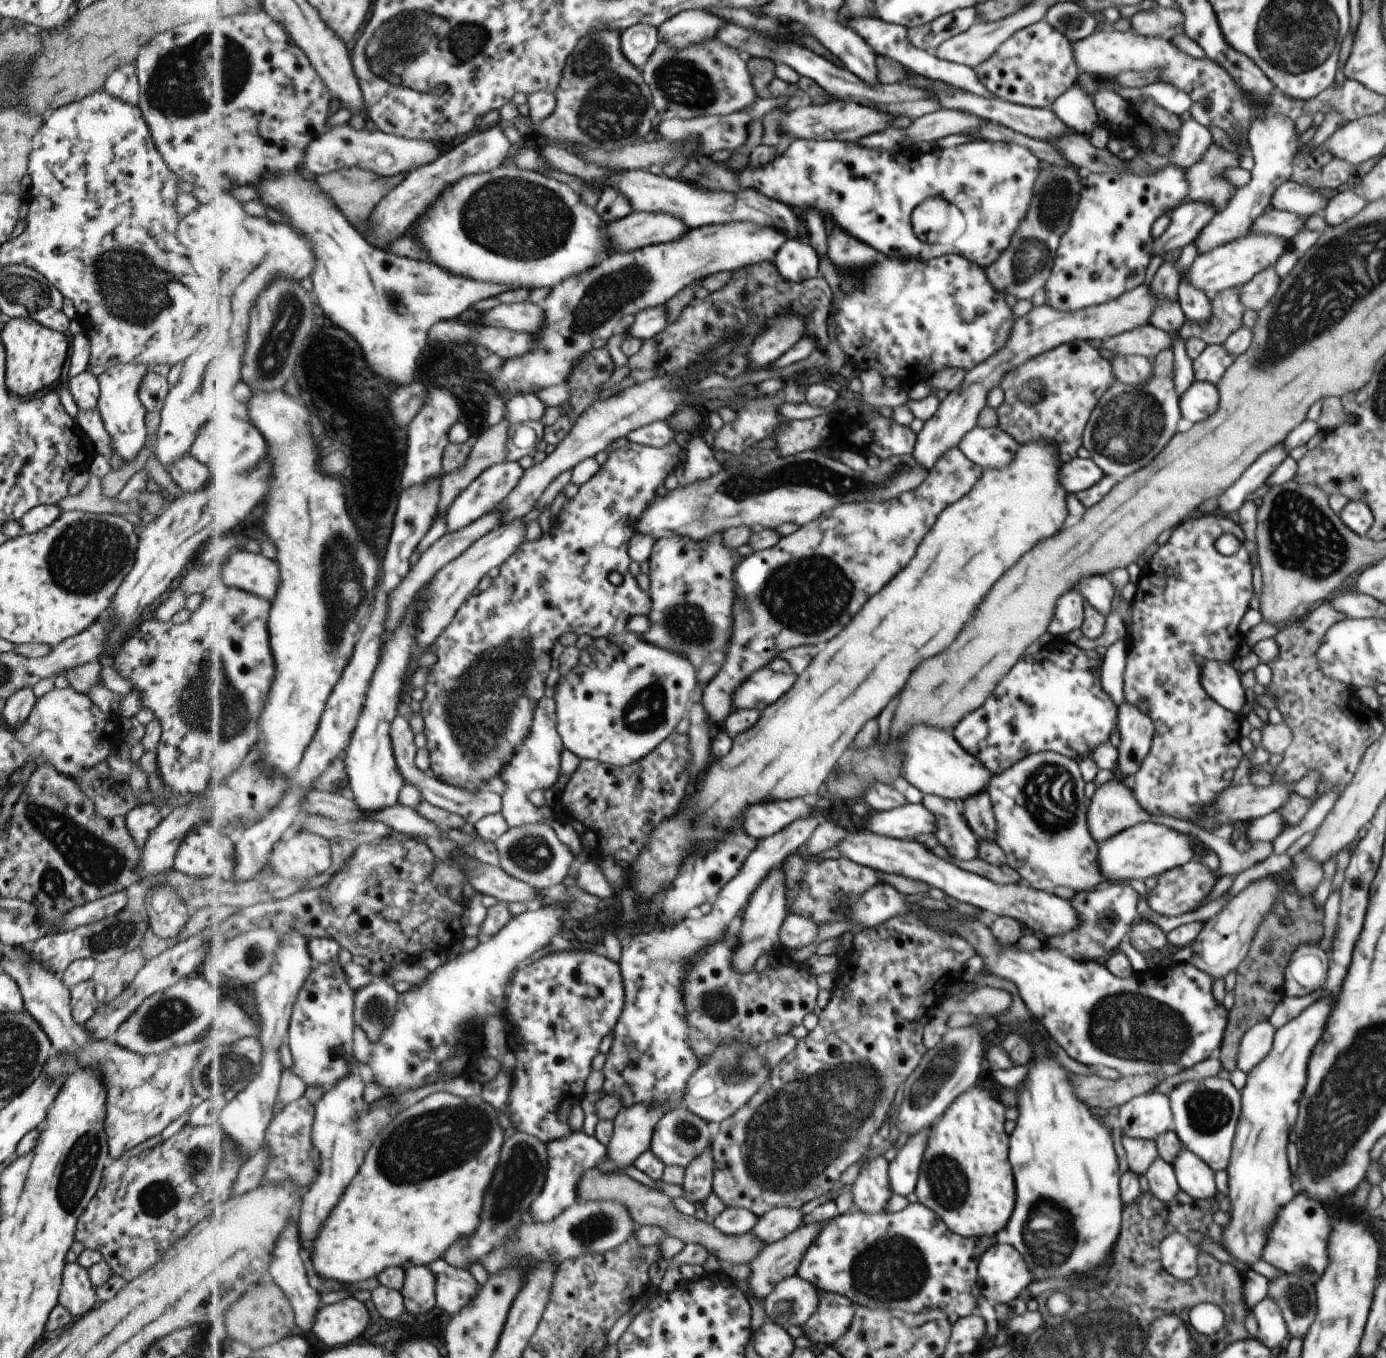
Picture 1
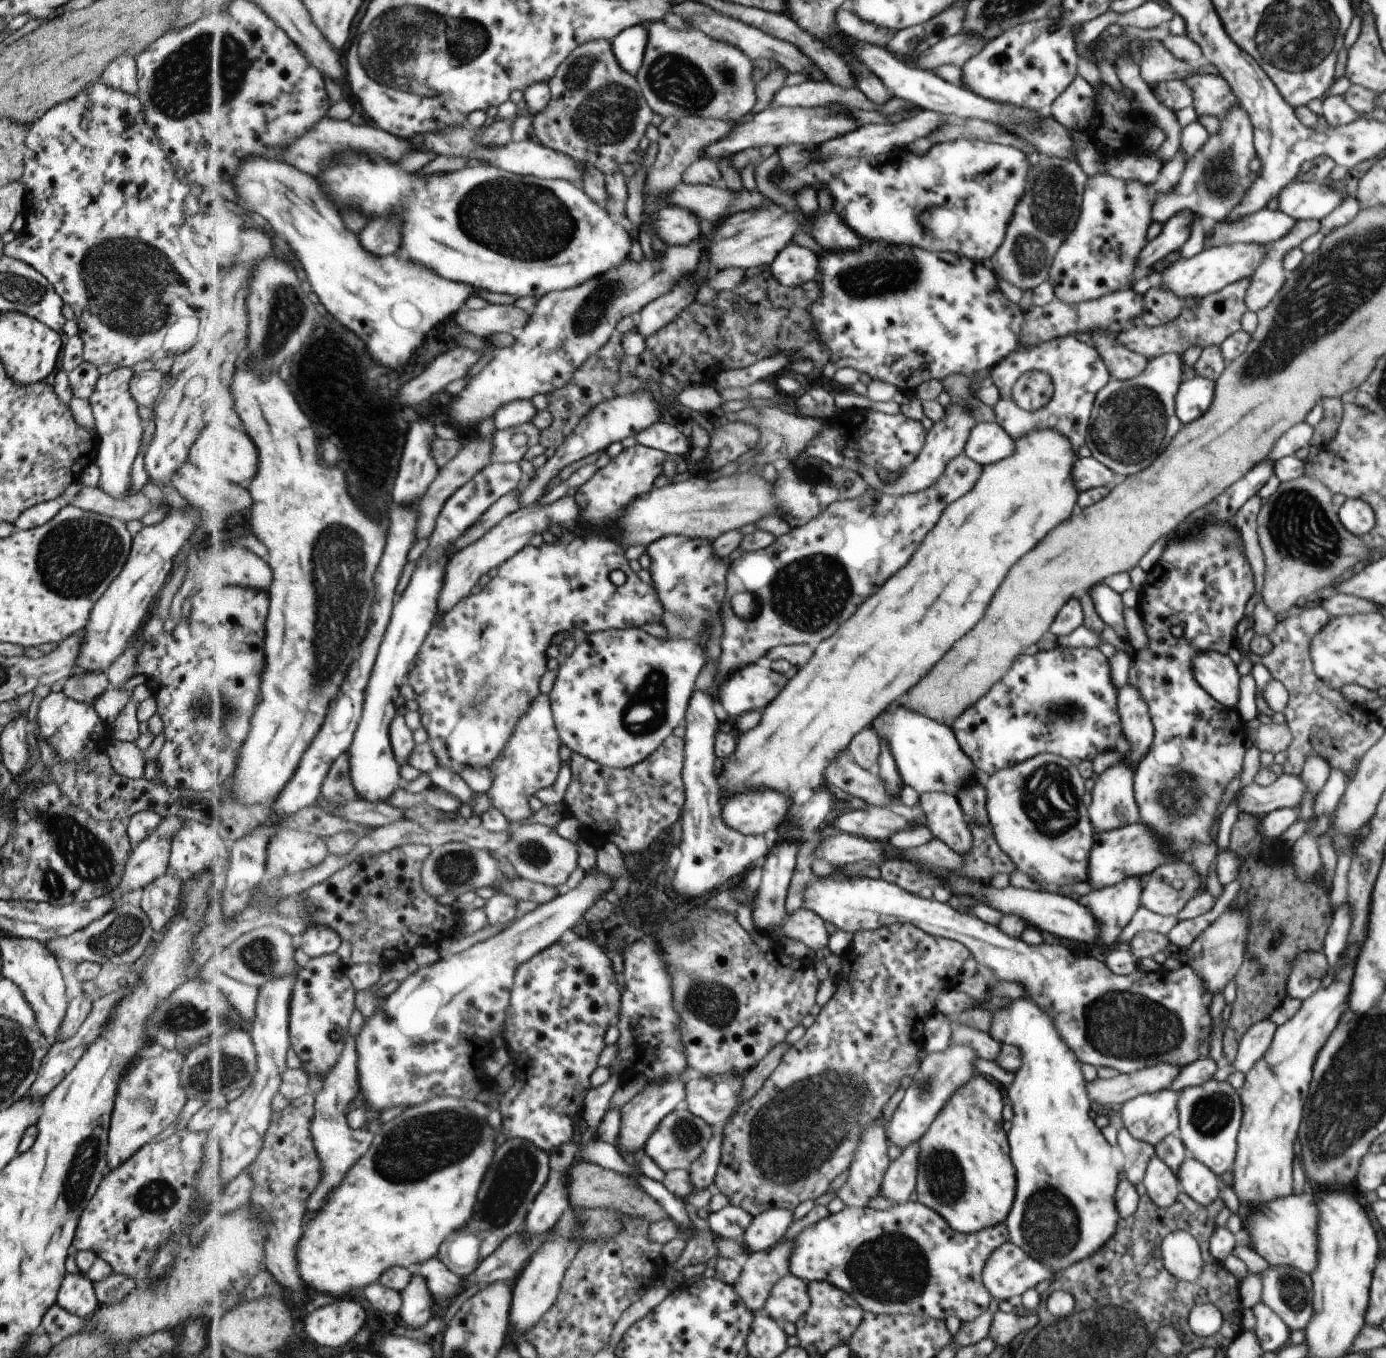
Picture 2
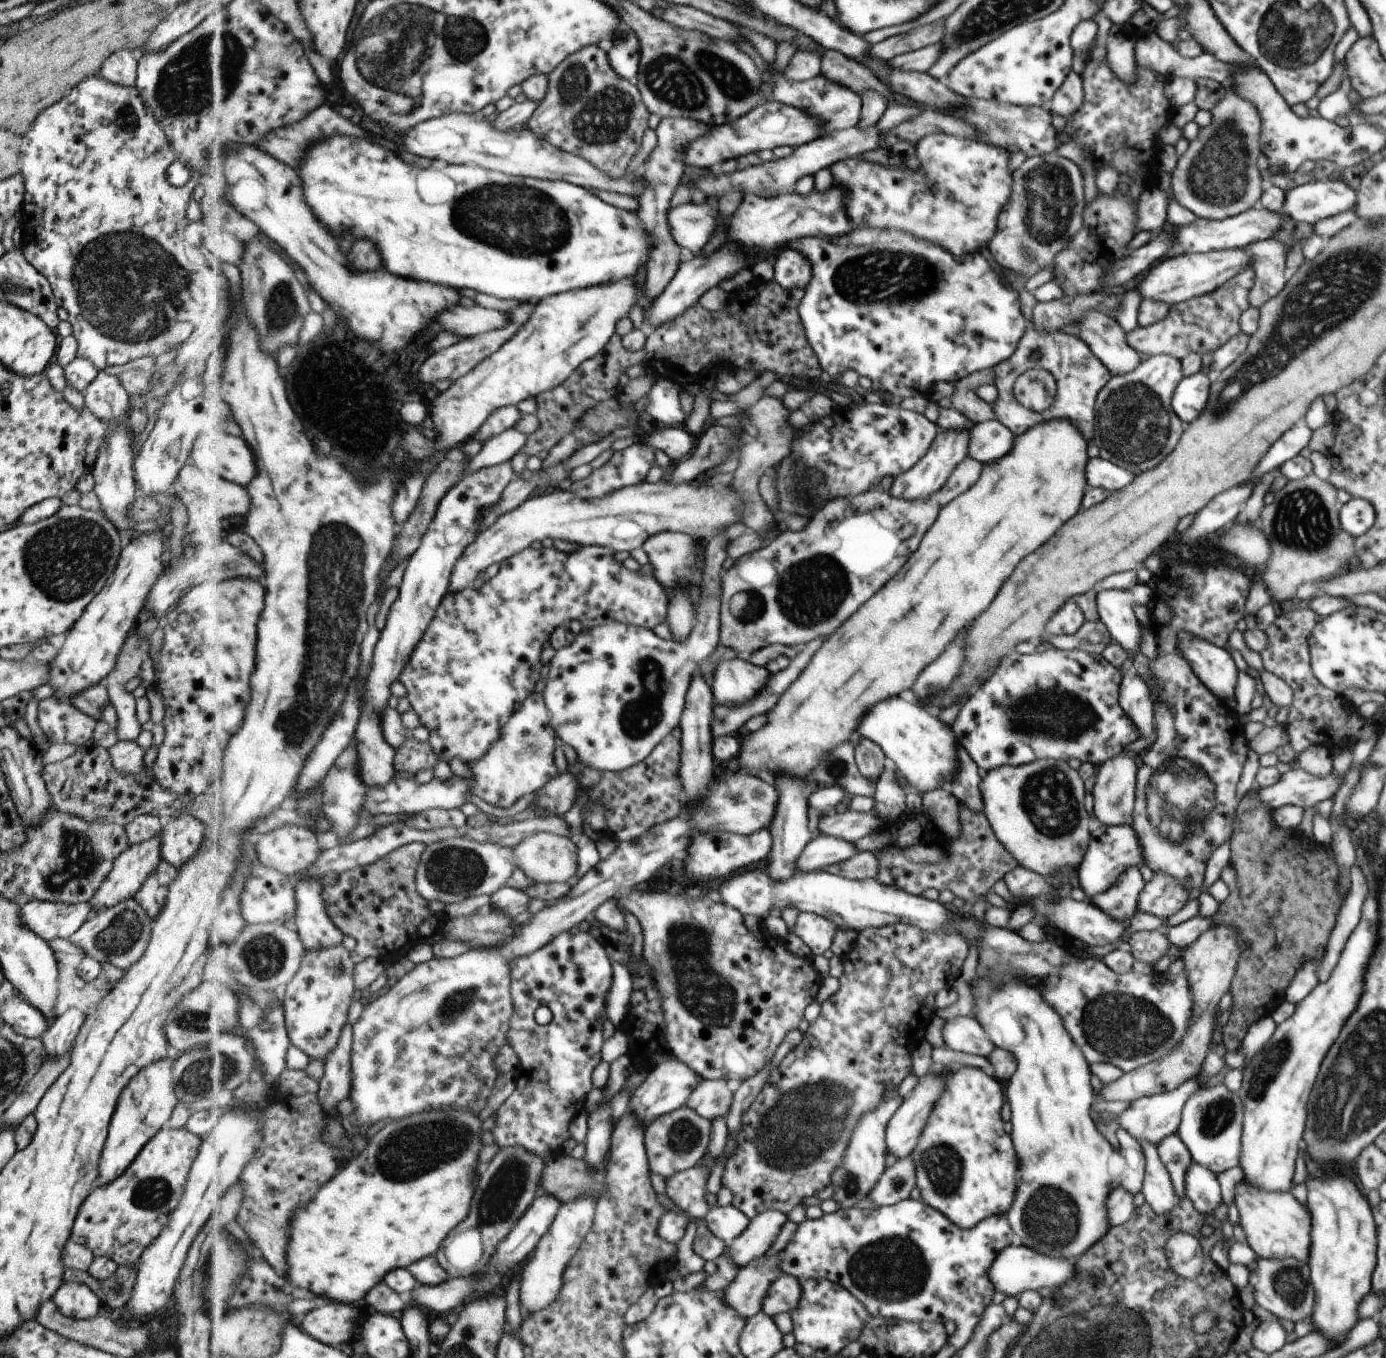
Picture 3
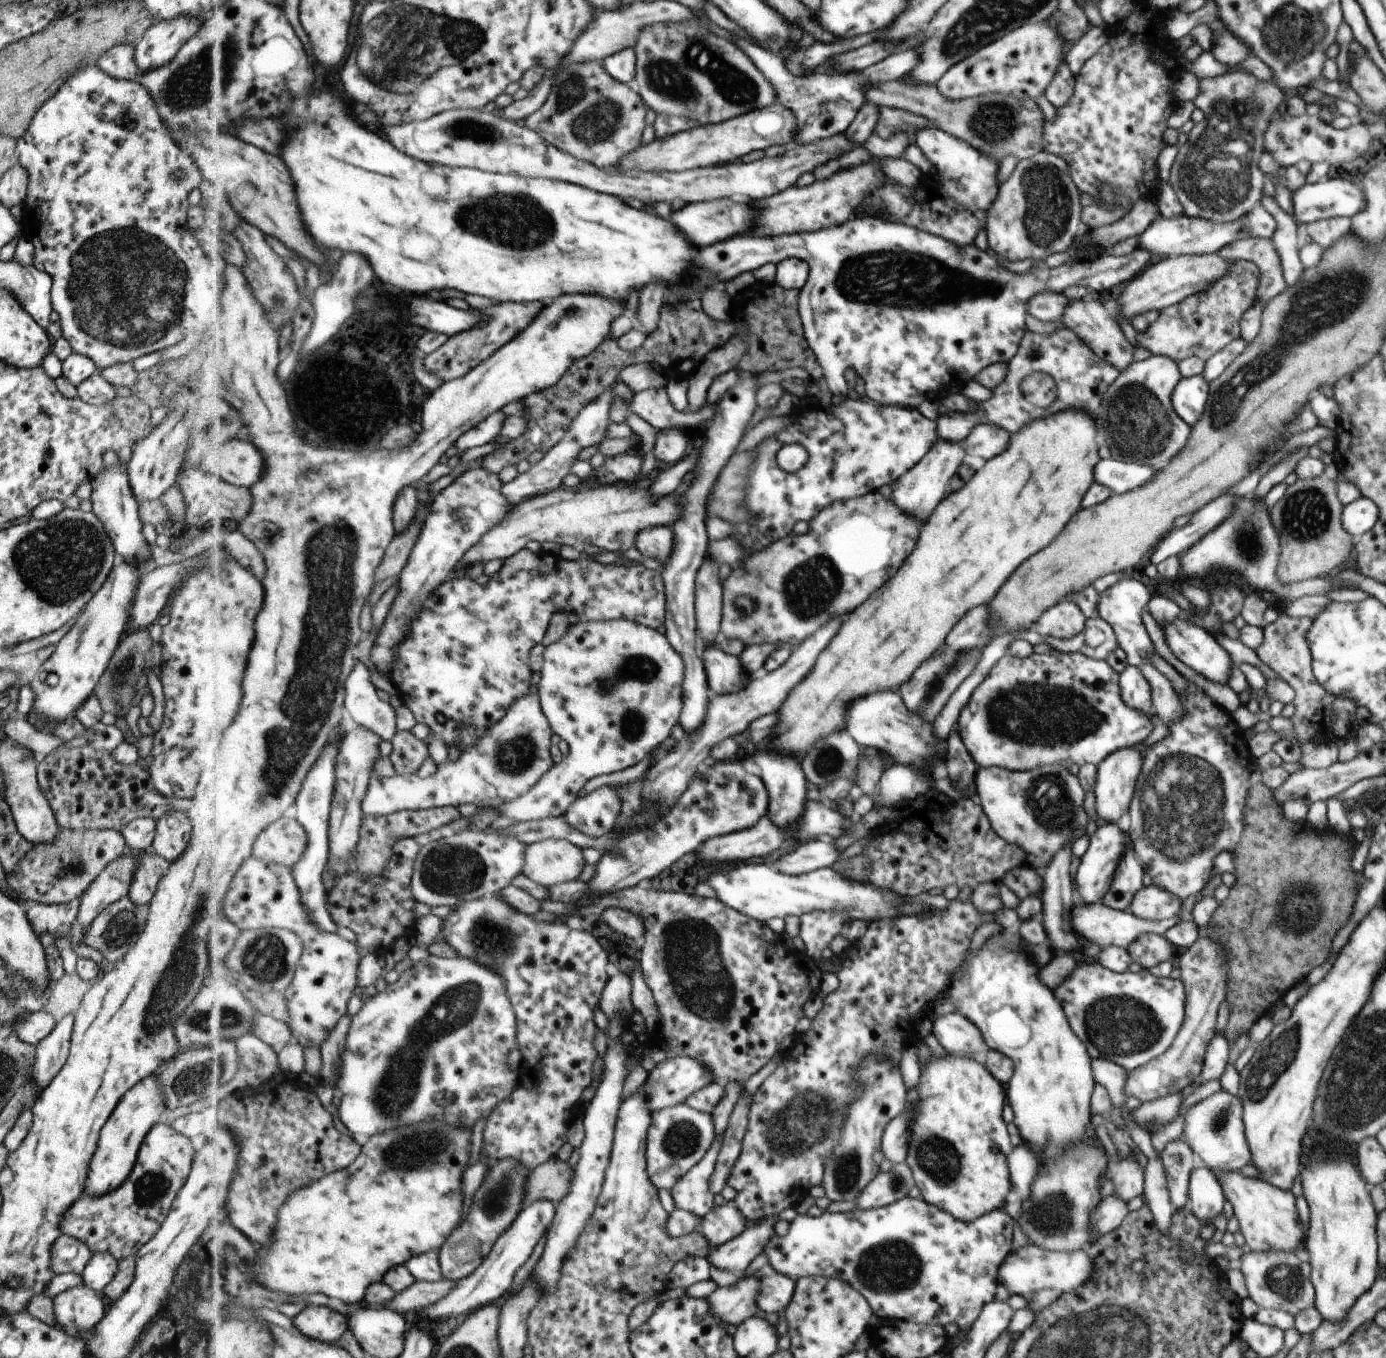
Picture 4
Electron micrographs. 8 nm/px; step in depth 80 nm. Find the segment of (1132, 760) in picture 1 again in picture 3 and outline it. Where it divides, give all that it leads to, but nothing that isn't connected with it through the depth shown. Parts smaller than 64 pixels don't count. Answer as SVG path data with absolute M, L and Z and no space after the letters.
M1133 670L1122 674L1120 686L1118 704L1132 718L1139 730L1139 738L1153 736L1155 720L1149 686Z

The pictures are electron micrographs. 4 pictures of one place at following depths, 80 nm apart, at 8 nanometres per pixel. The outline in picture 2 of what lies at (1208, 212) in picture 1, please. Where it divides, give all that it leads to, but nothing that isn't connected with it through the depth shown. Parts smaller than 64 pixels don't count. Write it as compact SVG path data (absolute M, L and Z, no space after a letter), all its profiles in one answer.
M1185 209L1170 216L1162 224L1161 232L1139 252L1138 265L1146 270L1157 260L1163 260L1167 254L1179 250L1191 234L1192 215L1190 210Z

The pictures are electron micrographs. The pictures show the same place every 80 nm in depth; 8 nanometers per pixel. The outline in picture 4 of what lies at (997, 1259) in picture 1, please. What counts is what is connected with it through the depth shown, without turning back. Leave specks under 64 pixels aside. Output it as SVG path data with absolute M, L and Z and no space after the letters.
M1027 1245L1011 1250L1011 1256L1003 1260L1003 1264L999 1266L999 1284L1007 1288L1009 1295L1016 1293L1018 1296L1029 1296L1031 1292L1042 1289L1052 1289L1061 1294L1067 1294L1073 1292L1089 1278L1091 1268L1093 1268L1093 1260L1083 1249L1074 1252L1056 1252Z

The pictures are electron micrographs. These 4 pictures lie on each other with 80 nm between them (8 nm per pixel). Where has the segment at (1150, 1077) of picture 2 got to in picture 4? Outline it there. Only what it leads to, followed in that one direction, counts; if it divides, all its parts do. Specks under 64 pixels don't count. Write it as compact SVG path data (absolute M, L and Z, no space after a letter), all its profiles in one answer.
M1200 935L1178 960L1180 981L1185 986L1186 1009L1181 1030L1170 1048L1155 1059L1149 1060L1142 1067L1127 1073L1125 1078L1125 1096L1133 1096L1140 1102L1151 1102L1155 1098L1163 1098L1181 1093L1201 1074L1206 1048L1215 1035L1218 1010L1226 999L1227 954L1225 950L1209 940L1207 935Z

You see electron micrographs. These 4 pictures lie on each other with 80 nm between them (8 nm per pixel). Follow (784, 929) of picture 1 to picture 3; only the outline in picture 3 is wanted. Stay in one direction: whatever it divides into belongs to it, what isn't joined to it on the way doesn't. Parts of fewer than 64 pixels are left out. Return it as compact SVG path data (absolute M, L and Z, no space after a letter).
M801 913L795 923L794 932L811 950L813 955L827 952L834 943L834 936L839 930L835 922L815 913Z

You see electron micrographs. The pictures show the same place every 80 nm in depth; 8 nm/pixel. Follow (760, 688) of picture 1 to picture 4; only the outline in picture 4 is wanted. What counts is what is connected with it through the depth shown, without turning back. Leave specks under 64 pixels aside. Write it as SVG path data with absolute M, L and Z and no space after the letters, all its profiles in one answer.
M709 648L705 652L707 662L707 674L709 674L709 686L717 694L733 694L741 692L747 682L749 674L743 666L739 666L739 658L731 654L723 654L719 648Z

